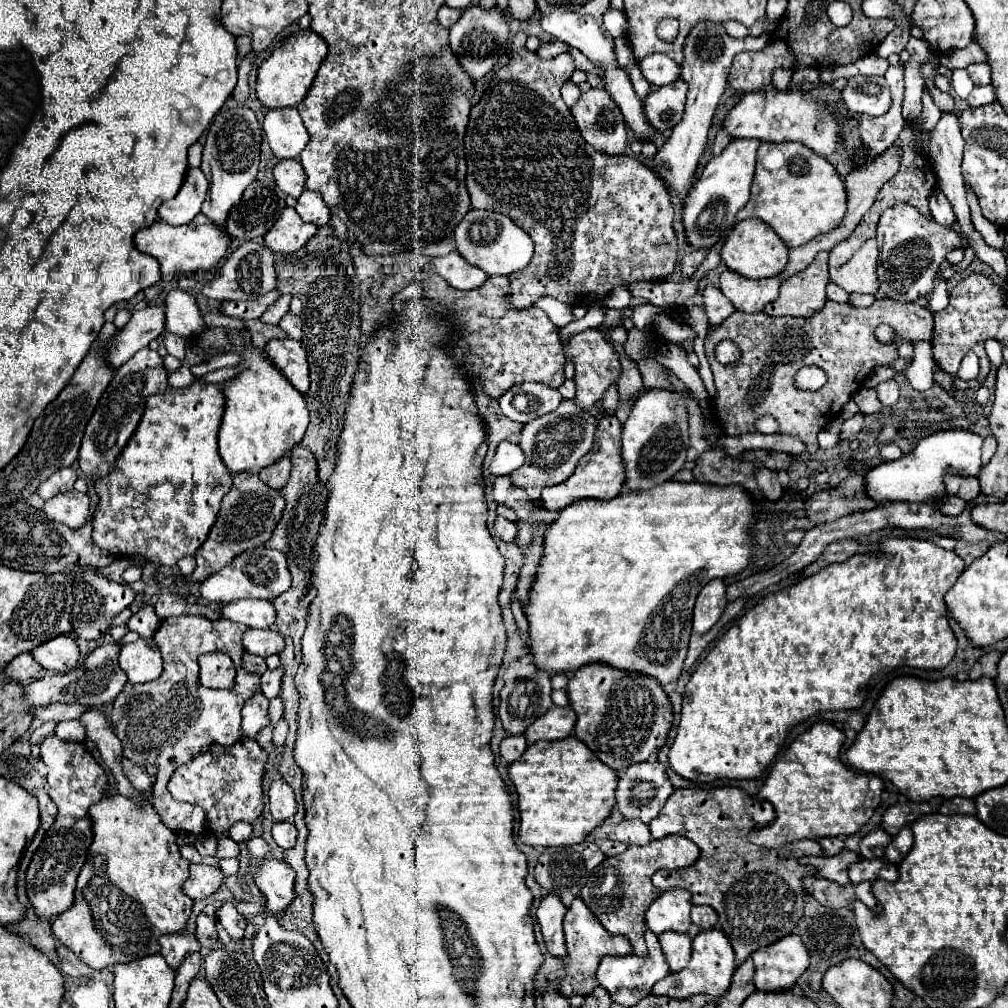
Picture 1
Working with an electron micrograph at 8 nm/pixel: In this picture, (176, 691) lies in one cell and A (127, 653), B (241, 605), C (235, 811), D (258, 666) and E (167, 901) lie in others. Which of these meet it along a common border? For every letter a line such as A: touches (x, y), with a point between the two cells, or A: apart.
A: touches (162, 666)
B: touches (233, 621)
C: touches (183, 765)
D: touches (248, 670)
E: touches (159, 815)

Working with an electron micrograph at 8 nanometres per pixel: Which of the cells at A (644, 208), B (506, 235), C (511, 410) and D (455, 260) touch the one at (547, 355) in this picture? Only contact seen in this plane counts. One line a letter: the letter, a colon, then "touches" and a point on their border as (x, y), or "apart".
A: touches (510, 302)
B: touches (498, 275)
C: touches (528, 381)
D: touches (453, 286)

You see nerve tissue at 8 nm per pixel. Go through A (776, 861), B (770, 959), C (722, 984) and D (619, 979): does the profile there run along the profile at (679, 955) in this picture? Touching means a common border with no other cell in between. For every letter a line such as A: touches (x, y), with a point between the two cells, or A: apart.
A: apart
B: apart
C: touches (689, 959)
D: touches (663, 954)

